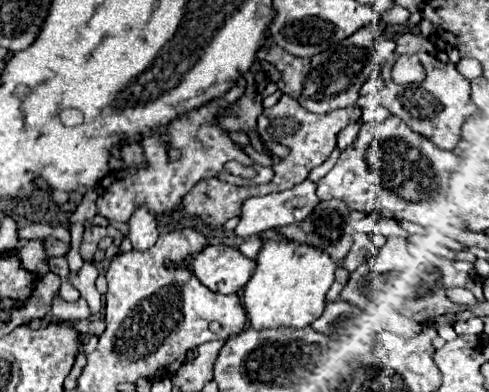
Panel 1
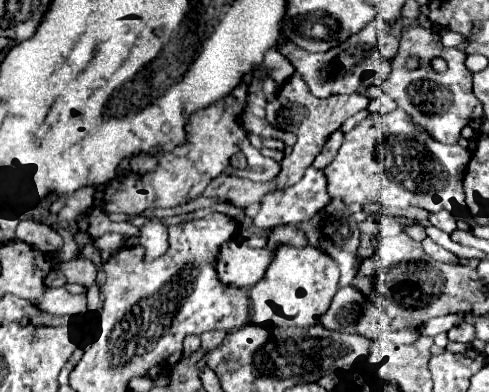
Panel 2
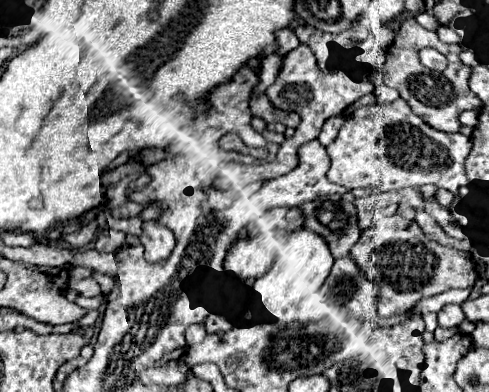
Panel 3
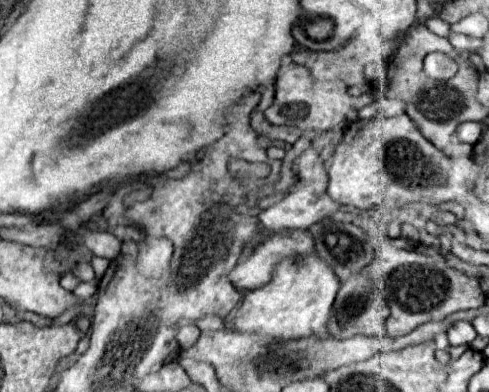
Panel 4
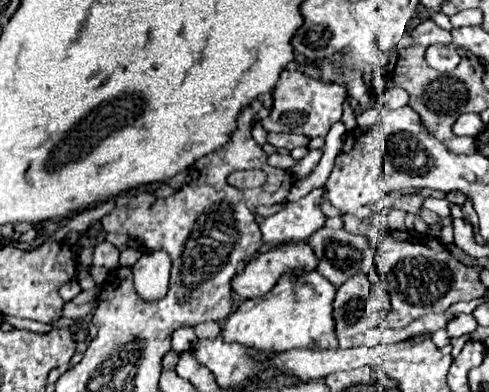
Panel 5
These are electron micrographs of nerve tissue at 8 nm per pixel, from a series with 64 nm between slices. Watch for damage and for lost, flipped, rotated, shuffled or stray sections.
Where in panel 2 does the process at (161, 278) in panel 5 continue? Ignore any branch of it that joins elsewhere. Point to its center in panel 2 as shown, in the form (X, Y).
(154, 237)

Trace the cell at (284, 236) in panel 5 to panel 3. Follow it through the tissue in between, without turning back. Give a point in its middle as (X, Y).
(307, 183)

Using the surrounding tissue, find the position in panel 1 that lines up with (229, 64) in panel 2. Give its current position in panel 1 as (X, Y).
(225, 72)

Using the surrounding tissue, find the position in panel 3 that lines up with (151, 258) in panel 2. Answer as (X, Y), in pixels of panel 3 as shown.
(154, 253)

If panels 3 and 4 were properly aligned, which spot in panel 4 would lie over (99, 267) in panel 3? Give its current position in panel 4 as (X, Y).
(92, 248)

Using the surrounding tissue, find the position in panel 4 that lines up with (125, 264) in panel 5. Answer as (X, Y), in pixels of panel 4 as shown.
(126, 256)

